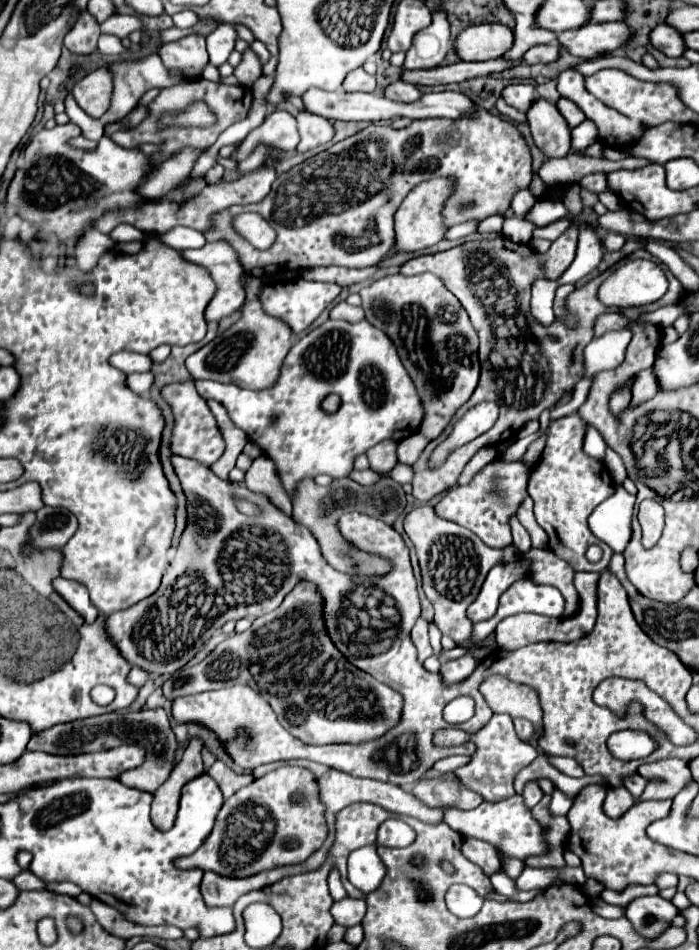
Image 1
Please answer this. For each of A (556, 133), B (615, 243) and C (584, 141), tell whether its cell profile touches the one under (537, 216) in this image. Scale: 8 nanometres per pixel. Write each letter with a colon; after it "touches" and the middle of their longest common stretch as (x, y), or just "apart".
A: apart
B: apart
C: apart

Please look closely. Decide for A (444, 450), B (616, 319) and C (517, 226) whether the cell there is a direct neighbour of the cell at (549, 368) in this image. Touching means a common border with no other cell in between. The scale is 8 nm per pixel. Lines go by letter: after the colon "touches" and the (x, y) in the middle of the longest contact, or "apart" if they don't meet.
A: touches (466, 442)
B: touches (594, 322)
C: touches (512, 240)

